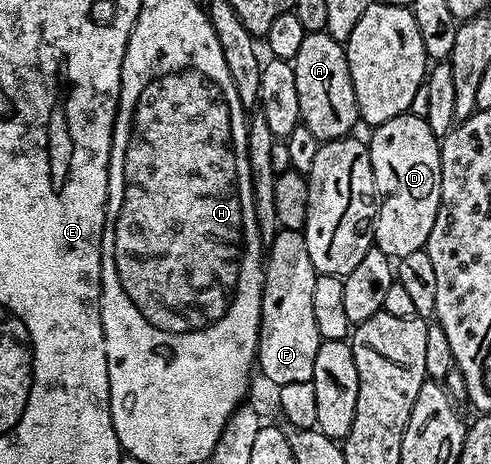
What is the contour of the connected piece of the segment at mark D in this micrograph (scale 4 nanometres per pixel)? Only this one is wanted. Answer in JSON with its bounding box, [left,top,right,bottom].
[371,114,441,258]

